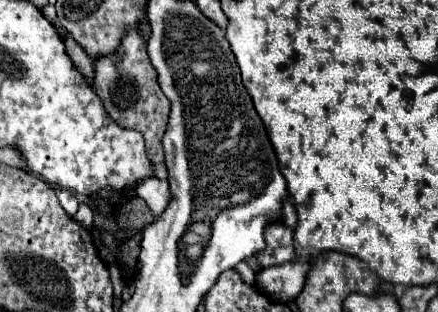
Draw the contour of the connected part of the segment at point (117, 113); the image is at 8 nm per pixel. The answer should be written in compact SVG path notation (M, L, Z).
M129 29L121 47L117 49L117 53L109 55L109 57L101 57L95 63L93 89L99 95L99 99L103 101L103 107L109 113L109 117L125 129L139 131L145 139L145 149L149 153L149 159L153 163L163 163L161 137L167 127L167 117L169 117L171 105L157 83L157 71L149 63L147 43L139 31Z

